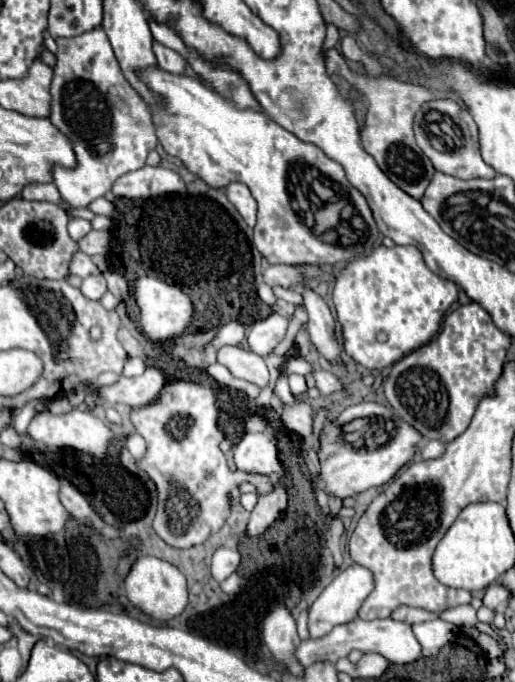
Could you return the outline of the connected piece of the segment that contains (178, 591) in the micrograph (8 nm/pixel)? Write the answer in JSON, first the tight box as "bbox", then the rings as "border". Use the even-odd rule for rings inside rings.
{"bbox":[126,555,188,621],"border":[[[142,555],[130,569],[126,581],[126,597],[128,601],[144,615],[148,615],[154,621],[170,621],[174,617],[178,617],[186,603],[188,603],[188,591],[186,591],[186,577],[168,561],[162,561],[158,557],[150,557],[150,555]]]}

